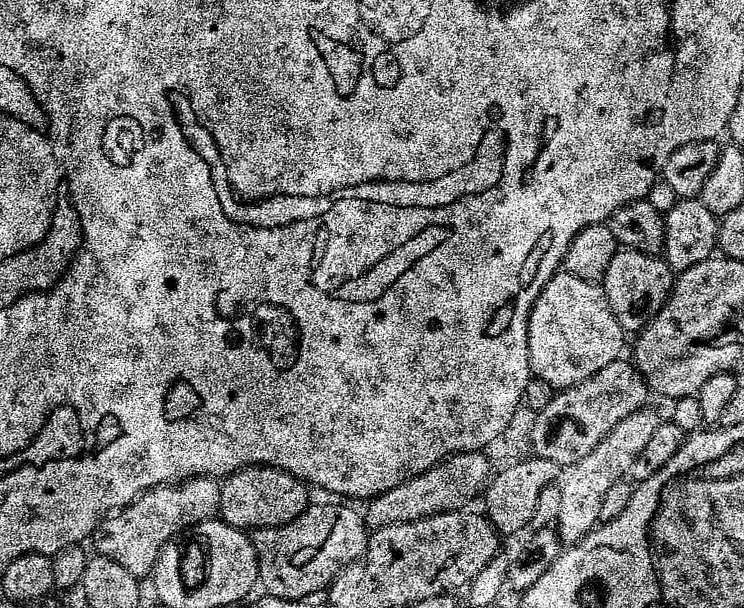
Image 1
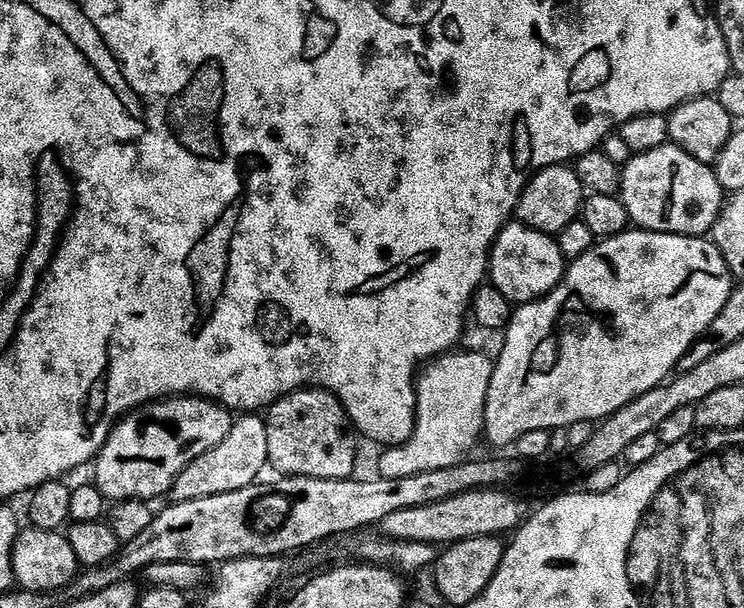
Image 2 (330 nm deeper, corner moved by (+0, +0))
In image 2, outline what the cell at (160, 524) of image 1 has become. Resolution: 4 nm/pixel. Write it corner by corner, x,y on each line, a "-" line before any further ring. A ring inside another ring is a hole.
189,394
174,396
145,404
143,408
128,413
112,429
110,438
102,446
100,455
94,461
96,478
94,485
100,491
105,501
119,502
122,500
155,501
155,496
171,493
172,484
187,466
196,458
202,457
207,451
214,450
227,435
230,434
234,416
224,405
216,403
211,398

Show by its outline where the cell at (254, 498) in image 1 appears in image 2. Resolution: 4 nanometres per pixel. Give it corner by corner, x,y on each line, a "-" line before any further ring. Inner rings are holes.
309,386
282,396
267,409
266,421
269,432
268,463
284,475
281,477
346,480
355,473
352,471
356,468
357,437
344,415
344,405
331,392

